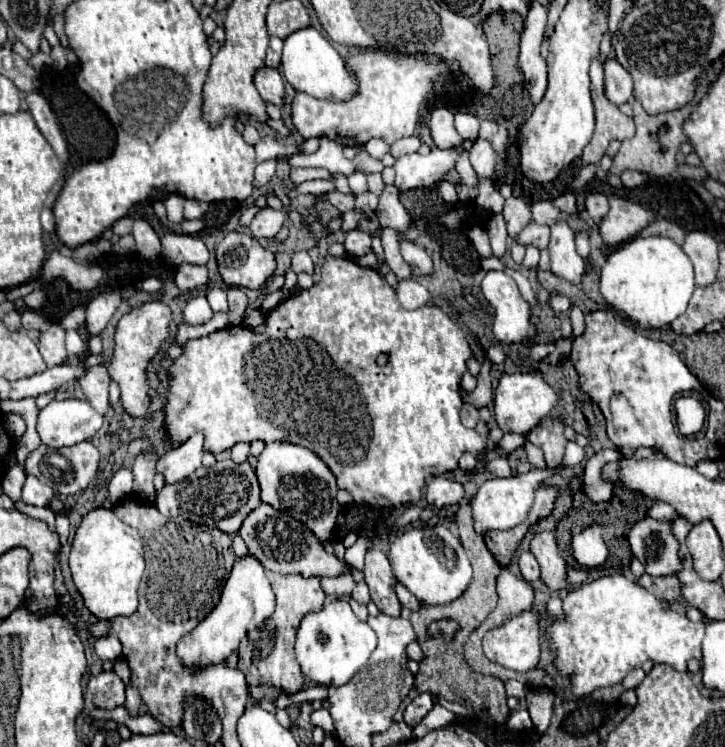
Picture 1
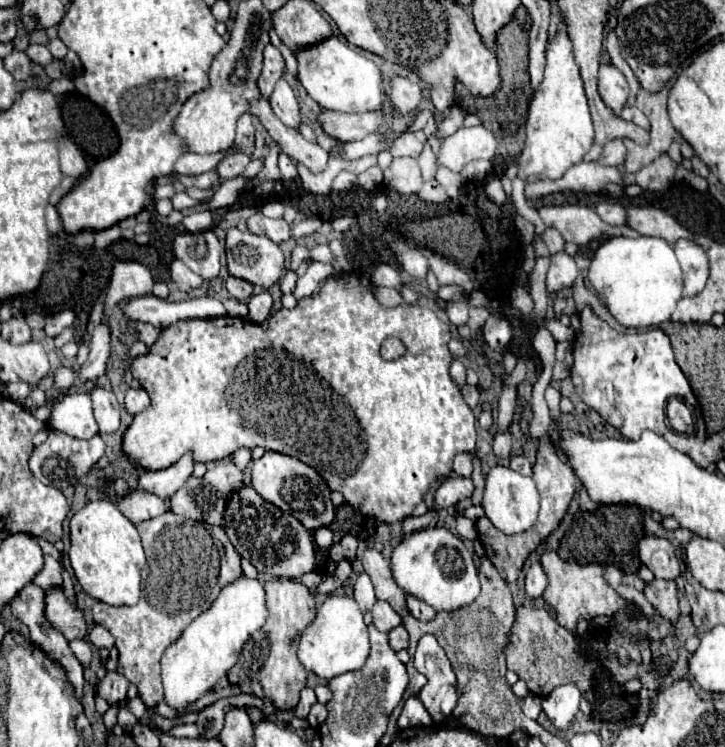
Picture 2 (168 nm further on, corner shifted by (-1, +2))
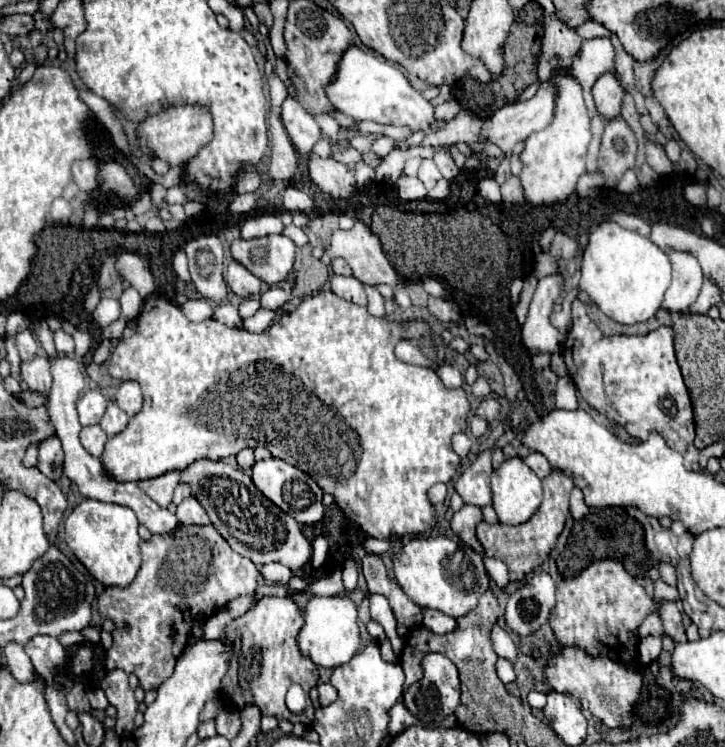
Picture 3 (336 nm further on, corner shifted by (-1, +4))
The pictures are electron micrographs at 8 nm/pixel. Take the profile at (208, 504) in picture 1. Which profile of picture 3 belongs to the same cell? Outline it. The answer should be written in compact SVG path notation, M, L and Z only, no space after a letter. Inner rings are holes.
M187 498L183 500L179 506L177 506L177 518L183 526L189 526L189 524L209 524L209 516L205 514L205 510L201 508L201 504L195 500L195 498Z

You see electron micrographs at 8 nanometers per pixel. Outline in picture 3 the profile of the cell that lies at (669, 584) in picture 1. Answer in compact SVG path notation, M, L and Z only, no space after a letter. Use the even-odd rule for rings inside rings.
M663 602L659 614L663 618L665 636L673 638L673 642L687 642L685 628L683 628L683 622L681 622L681 612L677 610L677 606L673 602Z

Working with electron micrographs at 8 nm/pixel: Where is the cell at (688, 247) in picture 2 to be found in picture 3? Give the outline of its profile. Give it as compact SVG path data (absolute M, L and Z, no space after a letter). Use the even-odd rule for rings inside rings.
M671 252L669 260L673 278L669 290L663 296L661 308L669 312L689 312L689 306L699 296L699 288L703 284L699 262L687 252Z

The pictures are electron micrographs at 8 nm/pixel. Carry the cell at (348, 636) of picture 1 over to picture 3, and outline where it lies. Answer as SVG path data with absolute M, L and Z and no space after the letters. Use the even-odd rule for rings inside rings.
M331 596L331 598L309 598L303 608L303 628L297 634L297 646L303 656L311 658L317 666L335 668L345 664L355 656L361 644L359 624L357 624L357 608L347 596Z

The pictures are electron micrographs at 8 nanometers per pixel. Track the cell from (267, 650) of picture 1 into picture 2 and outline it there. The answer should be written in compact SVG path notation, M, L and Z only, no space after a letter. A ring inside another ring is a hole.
M289 578L267 580L265 592L267 592L267 608L269 608L269 618L263 626L265 638L259 642L257 640L247 642L243 646L237 664L229 670L229 682L239 684L241 688L245 688L245 692L247 692L247 686L249 686L249 692L253 692L251 688L261 686L263 696L273 700L275 708L289 710L297 706L299 692L305 688L305 680L307 680L307 672L293 650L293 642L295 642L295 636L299 636L299 632L307 624L311 624L317 614L315 594L305 584Z

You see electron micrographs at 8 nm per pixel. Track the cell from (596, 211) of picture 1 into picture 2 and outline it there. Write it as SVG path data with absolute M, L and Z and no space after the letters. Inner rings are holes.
M599 202L597 208L595 208L595 212L607 224L613 224L613 226L625 224L625 208L621 204L615 204L615 202Z

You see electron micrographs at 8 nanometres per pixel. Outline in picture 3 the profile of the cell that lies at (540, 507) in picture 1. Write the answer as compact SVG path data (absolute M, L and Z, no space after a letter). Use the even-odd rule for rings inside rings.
M553 470L551 476L547 476L543 480L543 502L541 502L539 510L527 522L517 524L517 526L487 524L487 522L477 524L477 538L483 546L485 556L505 562L509 568L511 582L525 580L525 576L531 574L535 568L539 568L545 562L545 558L549 556L551 548L555 546L555 542L565 526L565 518L569 514L571 488L573 488L573 480L559 470Z

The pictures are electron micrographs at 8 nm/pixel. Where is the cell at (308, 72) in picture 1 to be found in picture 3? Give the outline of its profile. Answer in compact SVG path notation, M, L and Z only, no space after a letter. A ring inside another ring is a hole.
M351 45L339 62L335 80L327 86L327 96L345 116L355 120L373 120L377 124L409 126L413 132L427 130L435 124L435 106L411 86L407 76L383 56L369 48Z

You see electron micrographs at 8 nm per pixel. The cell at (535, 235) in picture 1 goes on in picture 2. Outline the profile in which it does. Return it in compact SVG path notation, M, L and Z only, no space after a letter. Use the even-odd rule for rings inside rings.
M545 228L545 232L541 234L541 238L547 244L547 248L549 248L551 254L555 254L555 252L559 252L559 250L565 248L565 240L561 238L561 234L555 228Z

